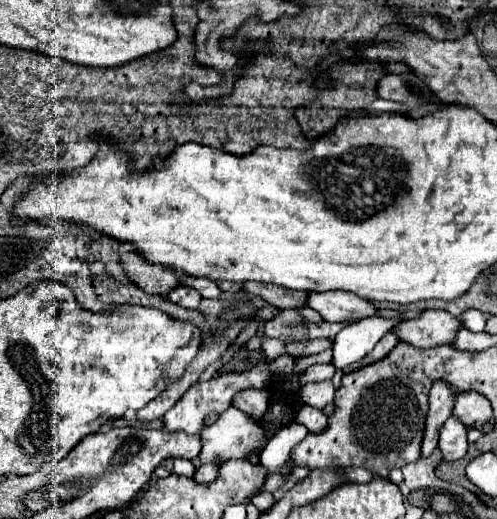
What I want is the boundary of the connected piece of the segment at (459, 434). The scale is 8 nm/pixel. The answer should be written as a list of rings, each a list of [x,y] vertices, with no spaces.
[[[450,416],[444,426],[440,428],[440,450],[444,460],[460,460],[466,456],[468,450],[468,426],[462,424],[460,418]]]

